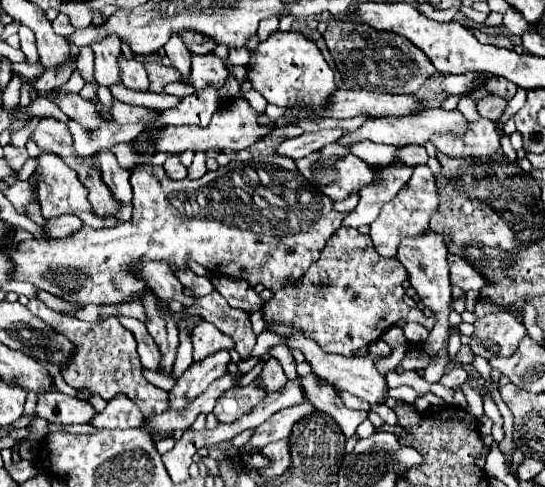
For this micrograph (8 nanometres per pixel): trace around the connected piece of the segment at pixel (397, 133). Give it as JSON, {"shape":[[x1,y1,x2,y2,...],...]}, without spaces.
{"shape":[[424,107,422,111,410,115,410,117,370,117,358,131,354,133,346,133,342,139,338,139,336,143,346,147,346,145,352,145,352,143,358,143,358,141,372,141,372,143,384,143,384,145,410,145,410,143,418,143,418,145,424,145,428,143,430,135,434,131,440,131,440,133,464,133,466,131,466,125,468,121,464,119,464,115,460,111,444,111,444,109,432,109,432,107]]}

